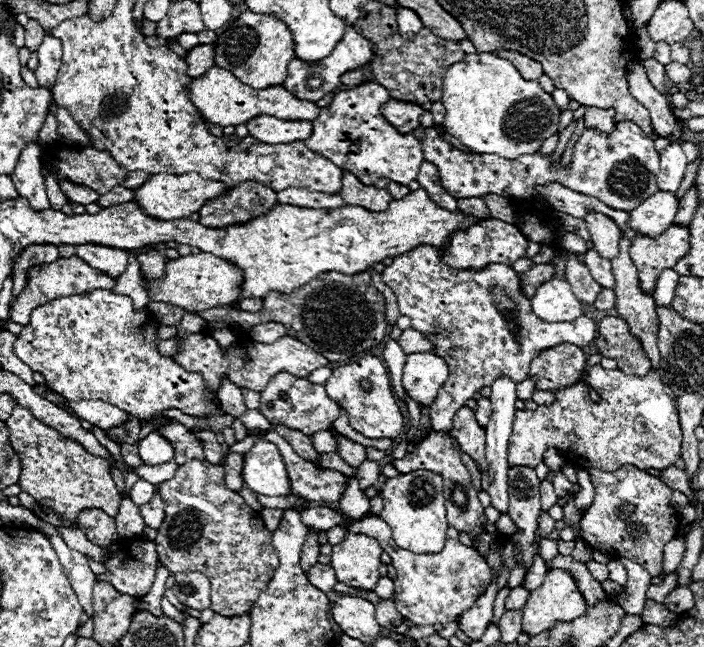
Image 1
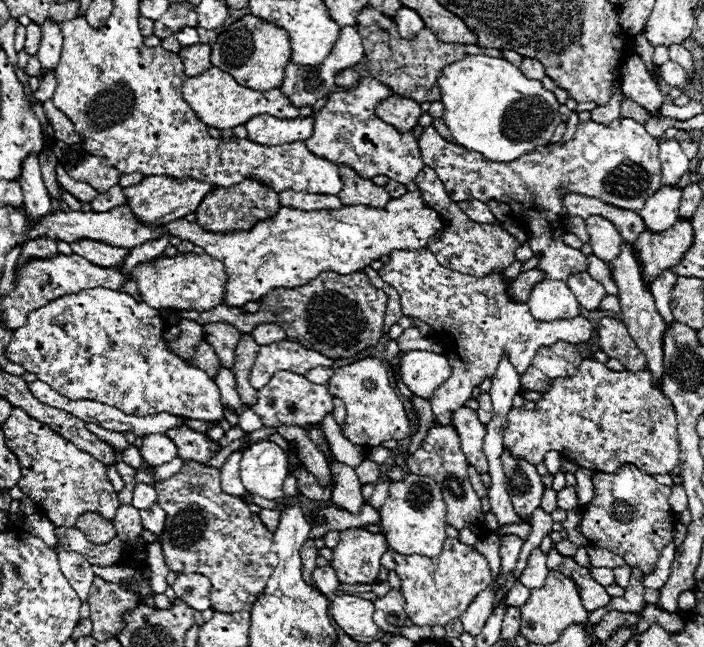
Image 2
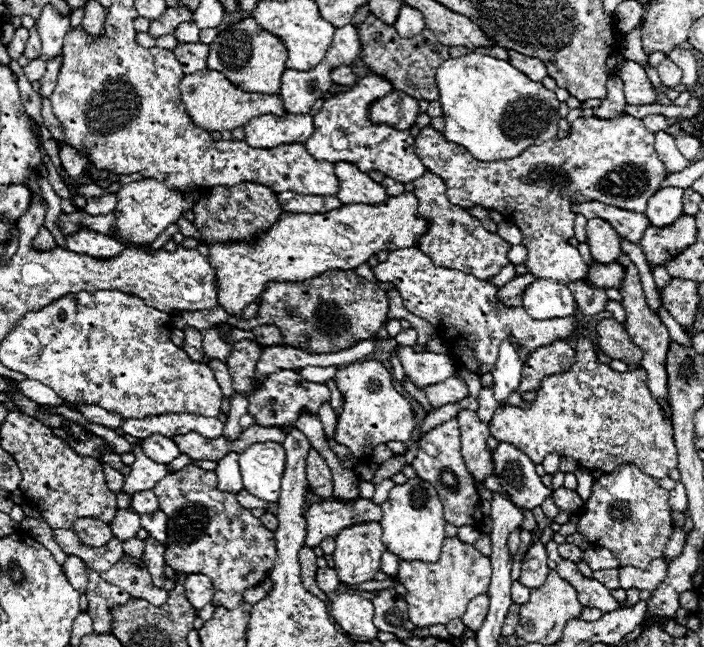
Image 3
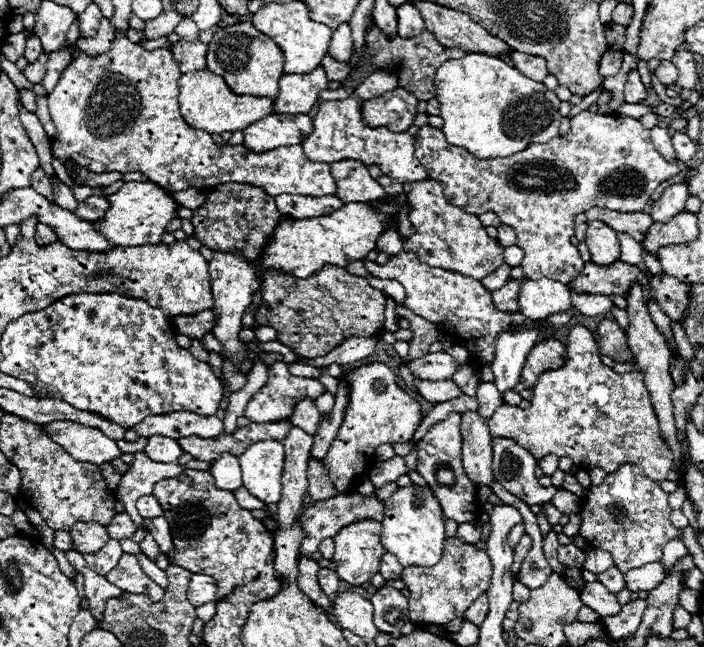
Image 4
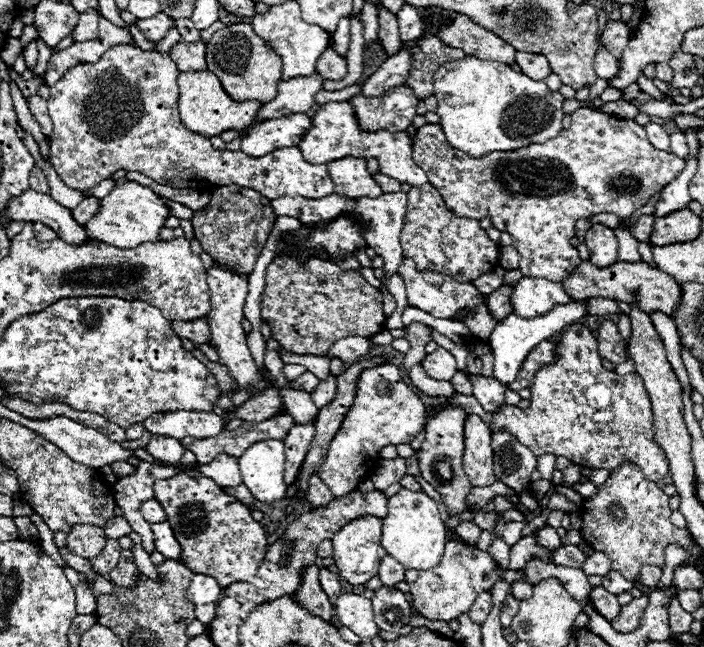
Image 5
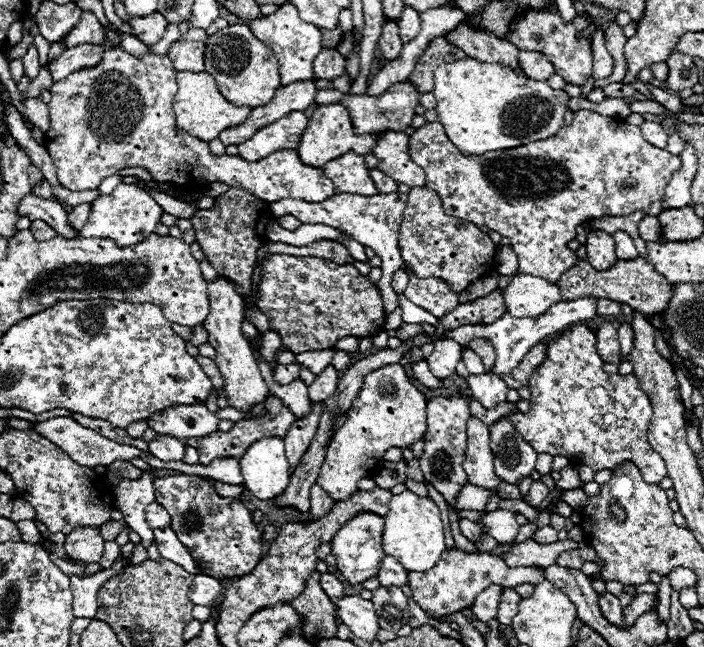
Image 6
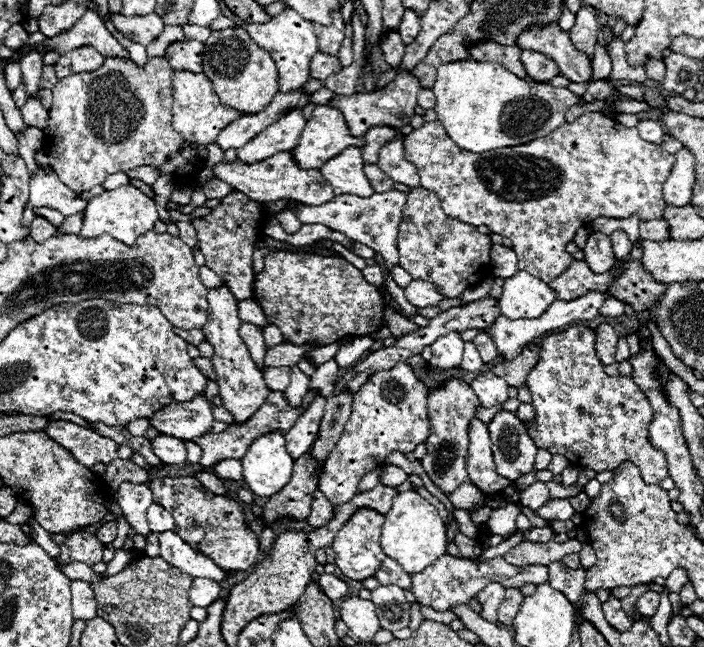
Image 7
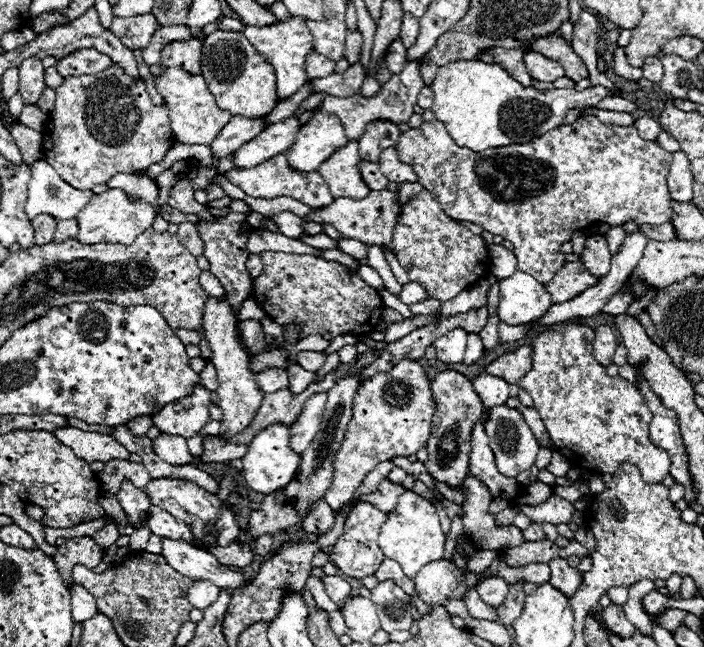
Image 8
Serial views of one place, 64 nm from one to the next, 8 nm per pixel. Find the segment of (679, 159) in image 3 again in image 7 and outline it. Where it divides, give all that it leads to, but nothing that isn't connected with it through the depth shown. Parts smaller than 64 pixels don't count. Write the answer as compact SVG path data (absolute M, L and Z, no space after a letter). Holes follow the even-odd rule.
M640 120L638 122L638 132L644 140L648 142L656 142L656 144L662 144L662 138L664 138L664 128L656 122L656 120Z

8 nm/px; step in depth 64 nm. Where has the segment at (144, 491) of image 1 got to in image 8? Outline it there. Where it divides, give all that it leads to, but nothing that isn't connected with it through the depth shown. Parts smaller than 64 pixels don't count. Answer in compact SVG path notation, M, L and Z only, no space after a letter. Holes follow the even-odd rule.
M150 506L150 520L148 520L148 526L150 530L160 536L160 538L170 538L170 540L182 540L182 542L188 542L194 546L196 538L190 530L190 524L184 524L180 520L176 520L172 514L156 508L156 506Z

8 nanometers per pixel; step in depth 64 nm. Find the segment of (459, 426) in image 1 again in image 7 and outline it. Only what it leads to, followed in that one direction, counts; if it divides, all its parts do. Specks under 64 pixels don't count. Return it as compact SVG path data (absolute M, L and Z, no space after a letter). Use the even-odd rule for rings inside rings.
M474 418L470 422L468 438L470 438L468 462L466 462L468 478L486 494L498 494L508 486L516 486L514 482L508 482L508 478L502 478L500 474L496 474L494 458L490 450L490 434L486 424Z

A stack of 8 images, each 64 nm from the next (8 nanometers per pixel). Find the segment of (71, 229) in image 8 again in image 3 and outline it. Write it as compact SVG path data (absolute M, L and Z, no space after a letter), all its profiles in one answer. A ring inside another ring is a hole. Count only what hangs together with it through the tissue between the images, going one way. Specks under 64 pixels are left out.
M104 194L98 198L88 198L82 212L88 212L92 216L100 216L100 214L112 212L114 208L116 208L116 194Z

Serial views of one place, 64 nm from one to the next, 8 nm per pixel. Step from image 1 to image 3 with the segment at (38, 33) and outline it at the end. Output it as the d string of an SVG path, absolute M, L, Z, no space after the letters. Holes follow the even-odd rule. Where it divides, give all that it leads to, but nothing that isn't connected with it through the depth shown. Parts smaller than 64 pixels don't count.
M30 28L30 38L28 38L28 42L26 42L24 56L26 56L28 60L40 58L40 36L38 36L36 28Z

